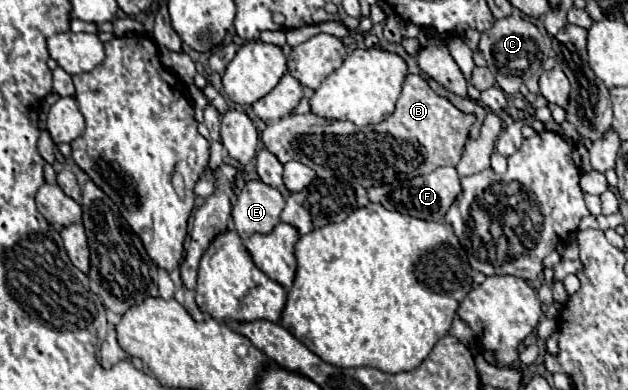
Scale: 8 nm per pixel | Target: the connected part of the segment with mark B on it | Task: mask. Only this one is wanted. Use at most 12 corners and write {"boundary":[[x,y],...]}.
{"boundary":[[420,74],[382,124],[290,114],[282,164],[372,188],[456,166],[474,122]]}

